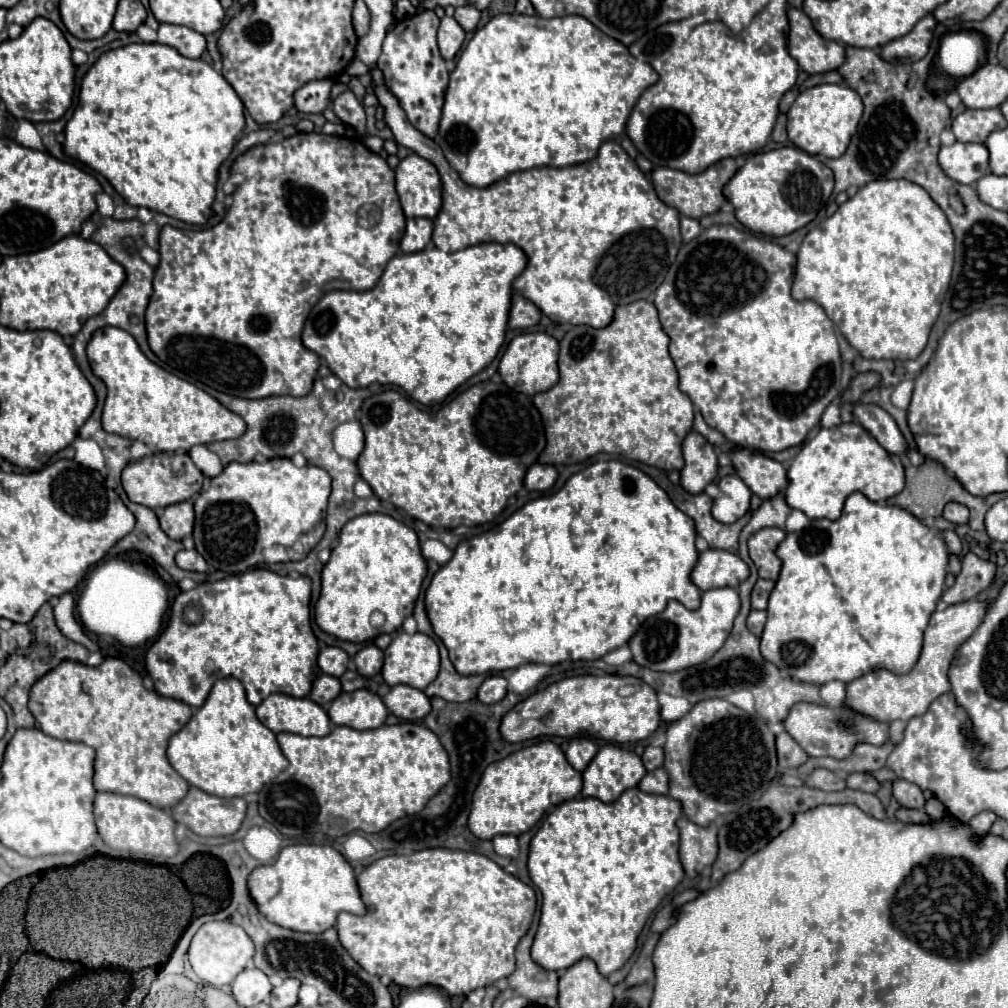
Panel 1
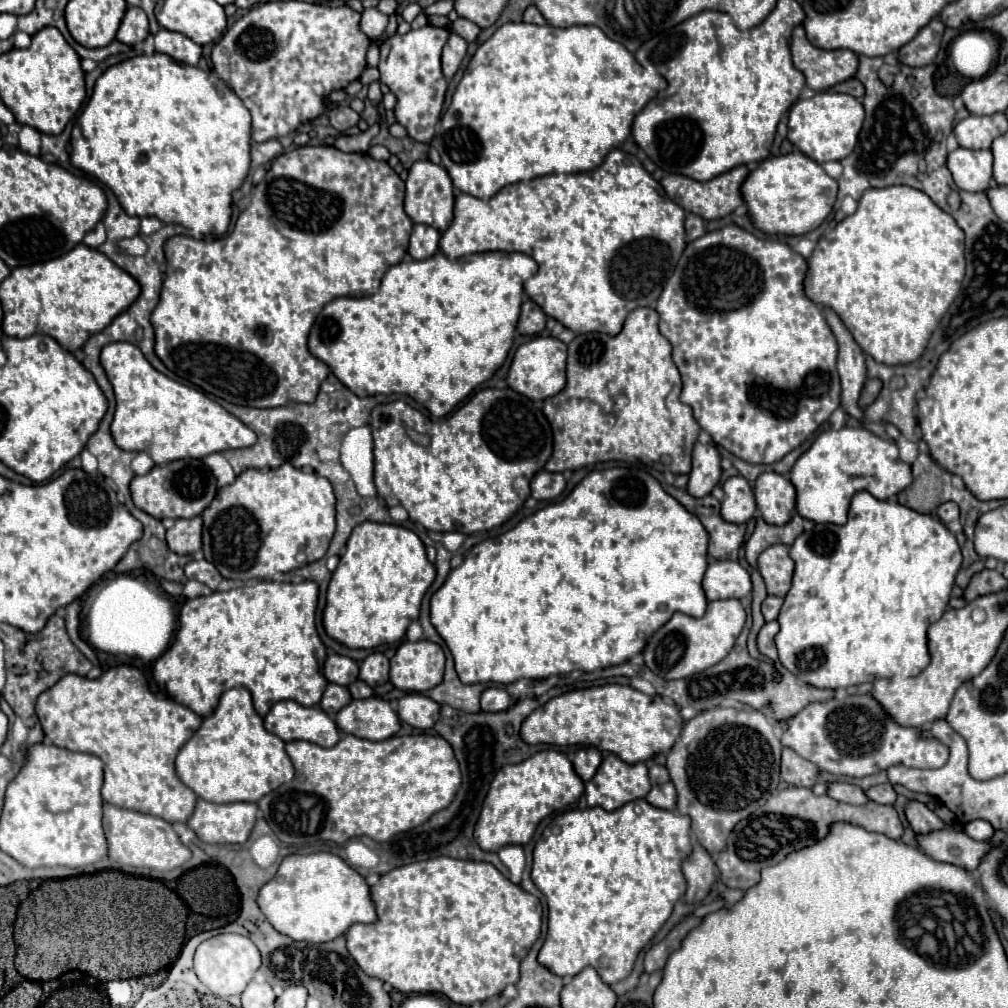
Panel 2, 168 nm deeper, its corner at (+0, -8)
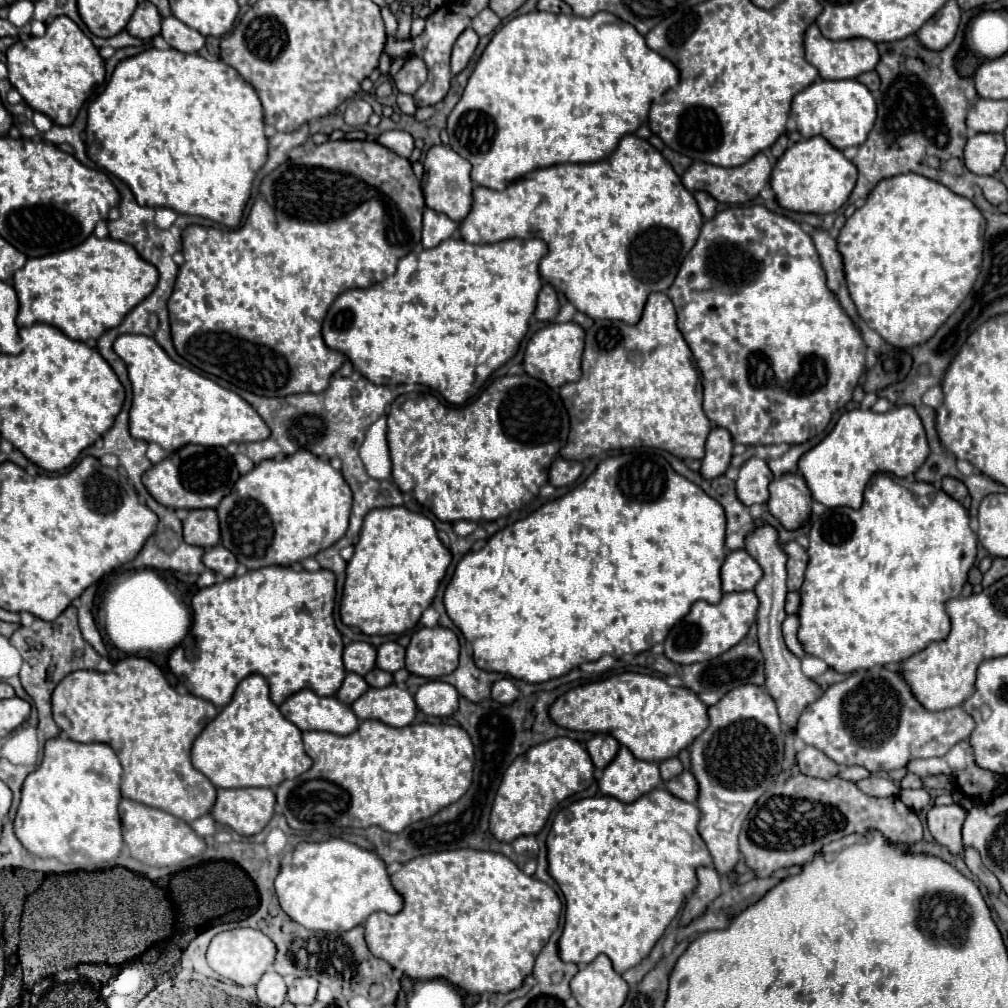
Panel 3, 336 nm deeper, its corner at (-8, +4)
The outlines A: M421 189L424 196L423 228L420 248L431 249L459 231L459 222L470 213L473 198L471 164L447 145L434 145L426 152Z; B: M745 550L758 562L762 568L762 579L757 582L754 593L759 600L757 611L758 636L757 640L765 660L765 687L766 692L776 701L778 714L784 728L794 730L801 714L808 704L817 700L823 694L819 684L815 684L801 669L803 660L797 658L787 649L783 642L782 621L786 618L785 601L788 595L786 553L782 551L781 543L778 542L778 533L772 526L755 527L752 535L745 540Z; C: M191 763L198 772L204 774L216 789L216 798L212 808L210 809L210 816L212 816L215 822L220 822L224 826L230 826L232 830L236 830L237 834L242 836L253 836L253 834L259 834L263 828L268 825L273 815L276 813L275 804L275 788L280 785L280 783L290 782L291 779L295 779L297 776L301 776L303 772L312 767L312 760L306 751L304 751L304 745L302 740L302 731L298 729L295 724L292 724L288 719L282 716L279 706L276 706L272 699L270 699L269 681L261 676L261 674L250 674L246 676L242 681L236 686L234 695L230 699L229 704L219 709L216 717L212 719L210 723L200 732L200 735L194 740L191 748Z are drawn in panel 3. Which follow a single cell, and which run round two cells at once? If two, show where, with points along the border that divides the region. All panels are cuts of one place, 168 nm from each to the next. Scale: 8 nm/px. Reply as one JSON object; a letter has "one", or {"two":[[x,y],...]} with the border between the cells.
{"A":{"two":[[425,207],[427,206],[445,213],[458,223]]},"B":"one","C":{"two":[[217,788],[260,786],[270,787],[273,790]]}}

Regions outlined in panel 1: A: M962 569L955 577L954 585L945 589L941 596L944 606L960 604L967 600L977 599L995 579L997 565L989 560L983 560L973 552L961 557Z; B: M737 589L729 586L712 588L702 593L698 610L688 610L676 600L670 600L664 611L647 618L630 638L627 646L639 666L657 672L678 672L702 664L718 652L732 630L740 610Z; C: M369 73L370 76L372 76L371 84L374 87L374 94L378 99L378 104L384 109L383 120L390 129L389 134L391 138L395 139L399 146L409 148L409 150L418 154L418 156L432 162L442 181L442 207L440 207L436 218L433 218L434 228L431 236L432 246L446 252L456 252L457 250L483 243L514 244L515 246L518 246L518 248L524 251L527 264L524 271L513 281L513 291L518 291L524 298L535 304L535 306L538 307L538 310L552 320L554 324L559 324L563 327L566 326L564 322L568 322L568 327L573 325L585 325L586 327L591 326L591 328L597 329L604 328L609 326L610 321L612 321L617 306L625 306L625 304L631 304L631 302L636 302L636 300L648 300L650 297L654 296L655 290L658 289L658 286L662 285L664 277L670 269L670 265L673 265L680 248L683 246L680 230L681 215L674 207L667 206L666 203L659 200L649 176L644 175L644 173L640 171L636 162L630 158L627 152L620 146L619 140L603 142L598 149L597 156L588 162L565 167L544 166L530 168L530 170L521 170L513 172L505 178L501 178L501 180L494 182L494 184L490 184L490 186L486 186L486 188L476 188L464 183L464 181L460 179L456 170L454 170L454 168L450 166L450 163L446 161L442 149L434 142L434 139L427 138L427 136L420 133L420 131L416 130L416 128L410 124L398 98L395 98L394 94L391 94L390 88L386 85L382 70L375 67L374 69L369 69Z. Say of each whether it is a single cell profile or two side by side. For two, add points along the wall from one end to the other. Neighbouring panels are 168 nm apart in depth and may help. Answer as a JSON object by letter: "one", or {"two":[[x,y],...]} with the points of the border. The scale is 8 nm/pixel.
{"A":"one","B":"one","C":"one"}

